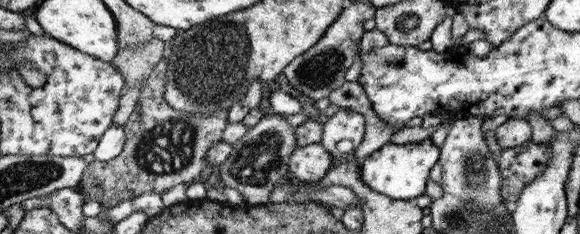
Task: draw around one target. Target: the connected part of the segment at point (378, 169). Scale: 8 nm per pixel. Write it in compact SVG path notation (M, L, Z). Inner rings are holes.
M431 138L402 145L389 142L361 161L361 179L381 194L409 201L411 198L425 195L431 169L439 159L440 148Z

